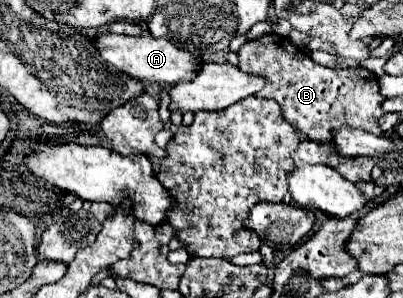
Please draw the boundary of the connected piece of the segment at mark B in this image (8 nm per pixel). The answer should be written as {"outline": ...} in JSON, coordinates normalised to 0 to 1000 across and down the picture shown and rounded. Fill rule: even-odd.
{"outline":[[[613,138],[593,171],[593,232],[628,252],[653,252],[663,285],[643,305],[648,332],[682,332],[697,352],[702,393],[737,440],[782,473],[821,473],[821,453],[846,419],[886,426],[926,453],[945,453],[935,419],[950,386],[935,258],[906,225],[801,225],[742,171],[722,138]]]}

